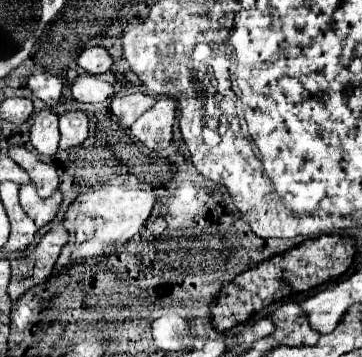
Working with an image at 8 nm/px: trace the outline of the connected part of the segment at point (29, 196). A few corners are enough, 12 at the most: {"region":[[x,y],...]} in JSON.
{"region":[[32,183],[20,185],[20,205],[42,229],[62,201],[54,191],[40,199]]}

